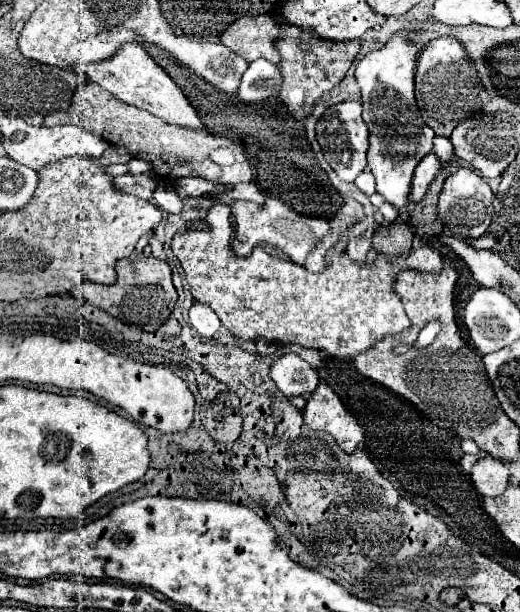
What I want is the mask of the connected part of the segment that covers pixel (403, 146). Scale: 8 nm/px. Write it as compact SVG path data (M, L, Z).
M401 30L397 32L383 50L369 52L355 70L355 78L359 82L359 88L363 92L363 120L369 126L369 152L367 152L367 162L369 168L377 180L377 192L385 196L399 212L409 212L409 188L411 188L411 178L421 162L423 156L427 156L433 148L433 136L435 132L425 124L421 118L421 112L415 102L415 62L417 62L417 50L411 44L413 32L411 30Z

